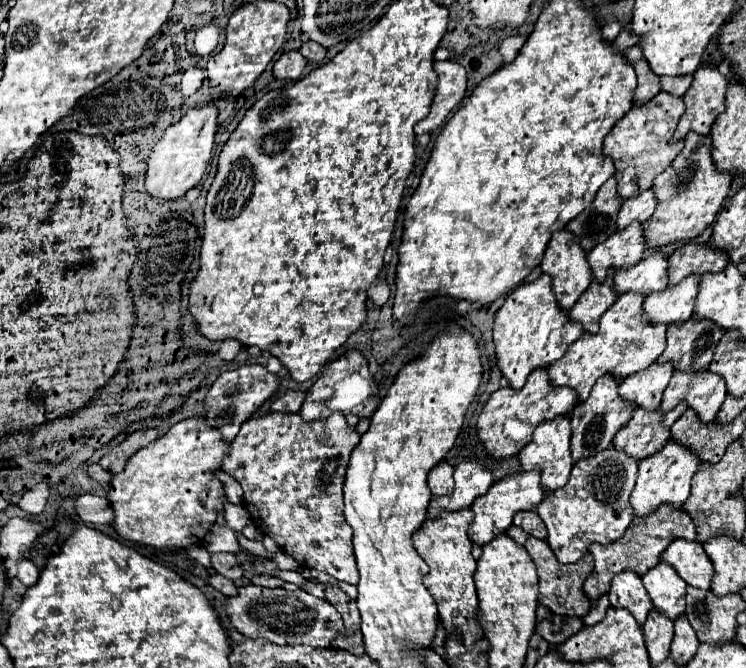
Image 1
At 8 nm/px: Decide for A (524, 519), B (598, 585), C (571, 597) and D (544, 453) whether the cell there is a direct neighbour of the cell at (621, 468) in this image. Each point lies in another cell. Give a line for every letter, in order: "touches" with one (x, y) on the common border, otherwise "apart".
A: touches (544, 523)
B: touches (612, 540)
C: touches (559, 560)
D: touches (565, 483)

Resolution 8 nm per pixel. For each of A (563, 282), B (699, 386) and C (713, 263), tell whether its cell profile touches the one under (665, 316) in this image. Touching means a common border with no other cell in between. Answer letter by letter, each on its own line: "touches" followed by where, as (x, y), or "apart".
A: apart
B: apart
C: touches (686, 276)

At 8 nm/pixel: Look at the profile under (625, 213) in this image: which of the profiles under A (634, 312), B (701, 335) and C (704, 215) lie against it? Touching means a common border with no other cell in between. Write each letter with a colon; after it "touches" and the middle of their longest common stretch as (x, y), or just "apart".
A: apart
B: apart
C: touches (656, 204)

